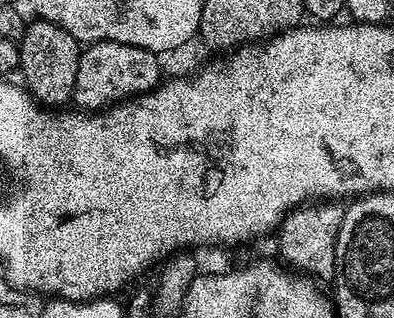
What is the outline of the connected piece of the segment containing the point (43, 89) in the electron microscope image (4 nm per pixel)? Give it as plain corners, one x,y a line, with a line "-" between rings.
37,18
27,24
25,33
19,41
19,49
21,63
18,69
24,77
22,81
27,92
43,106
65,106
62,104
73,98
81,44
59,25

